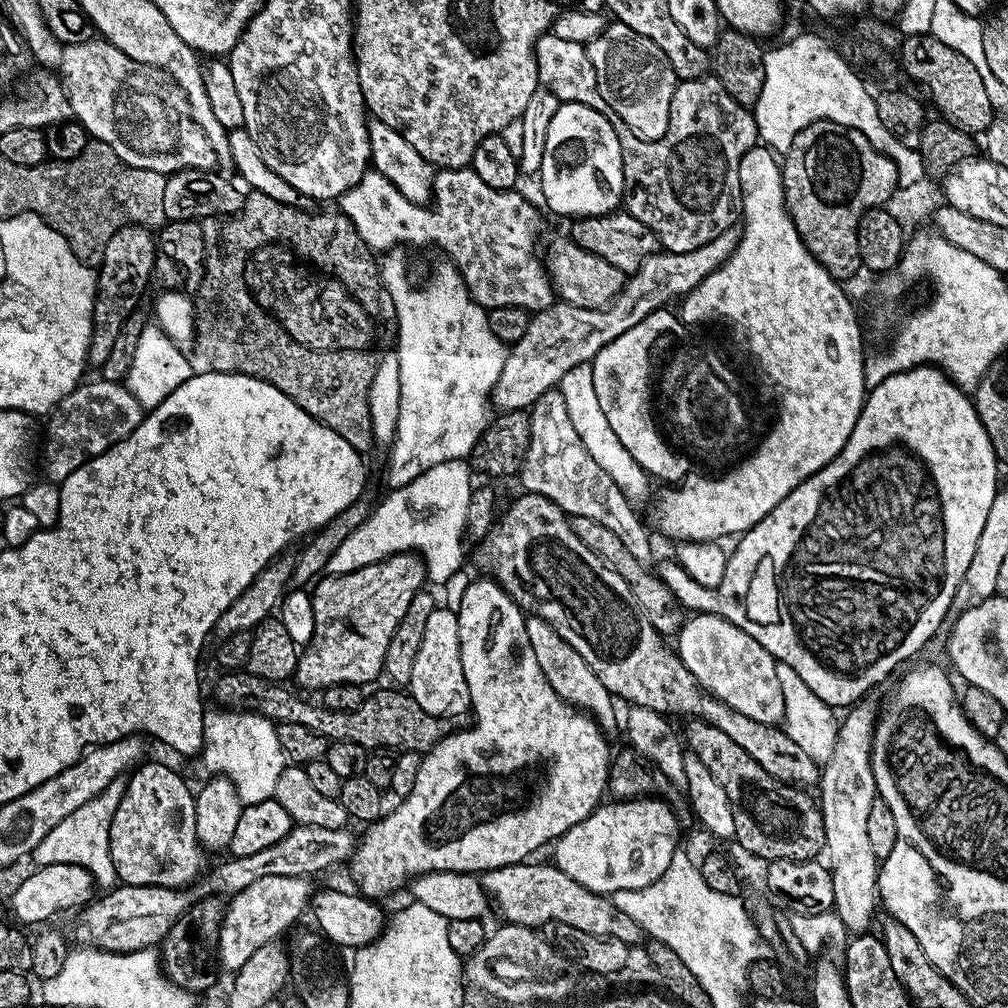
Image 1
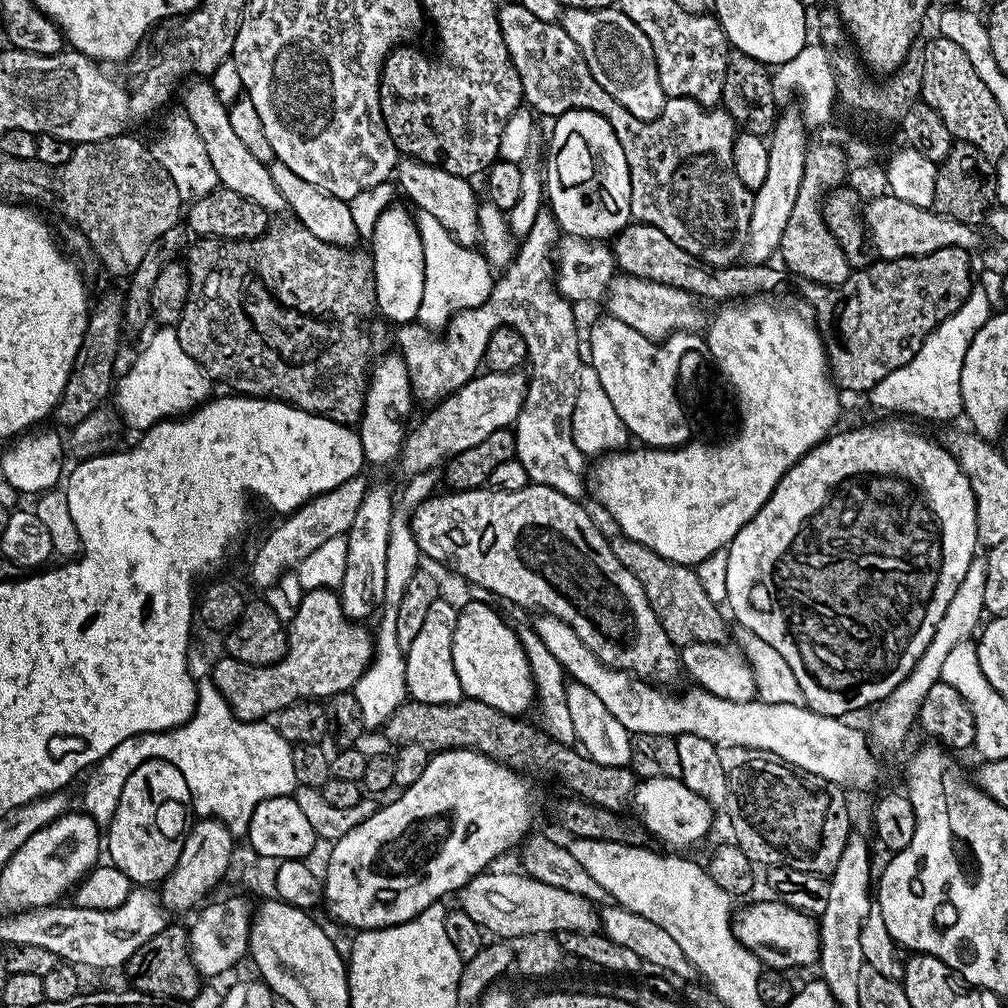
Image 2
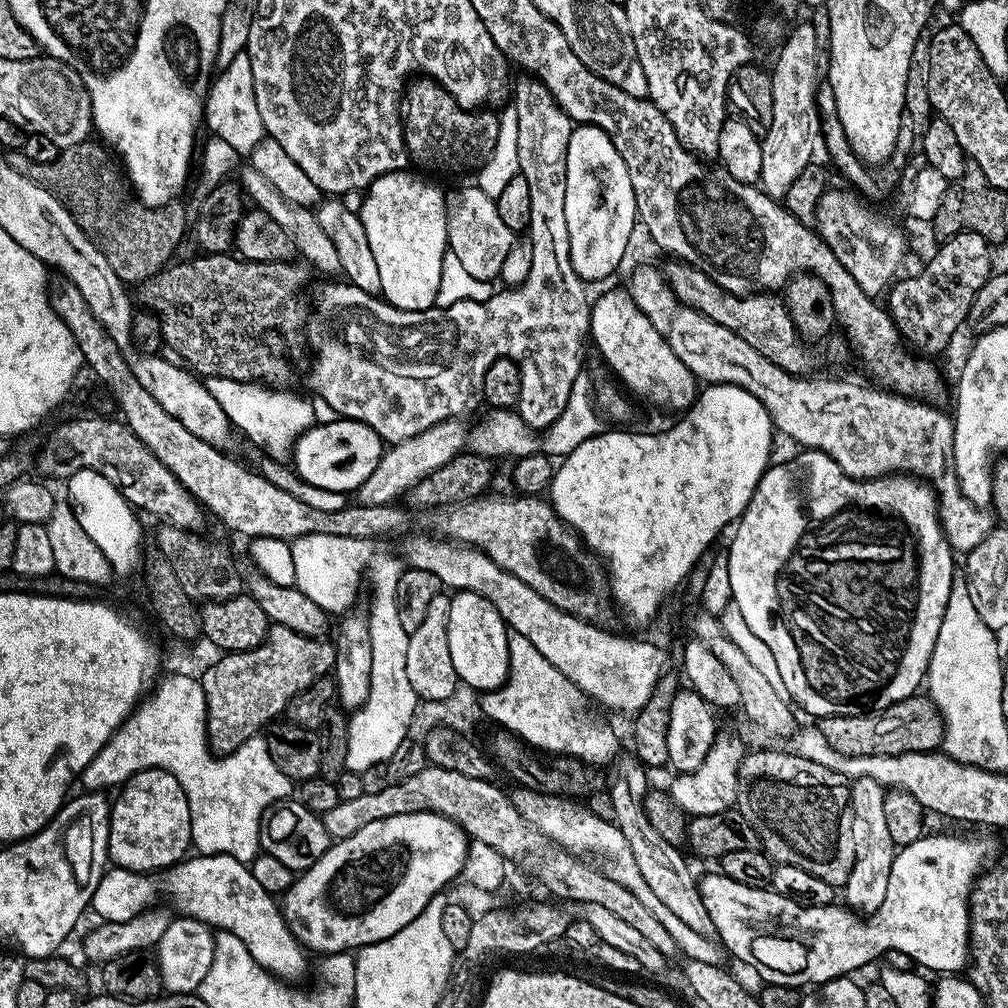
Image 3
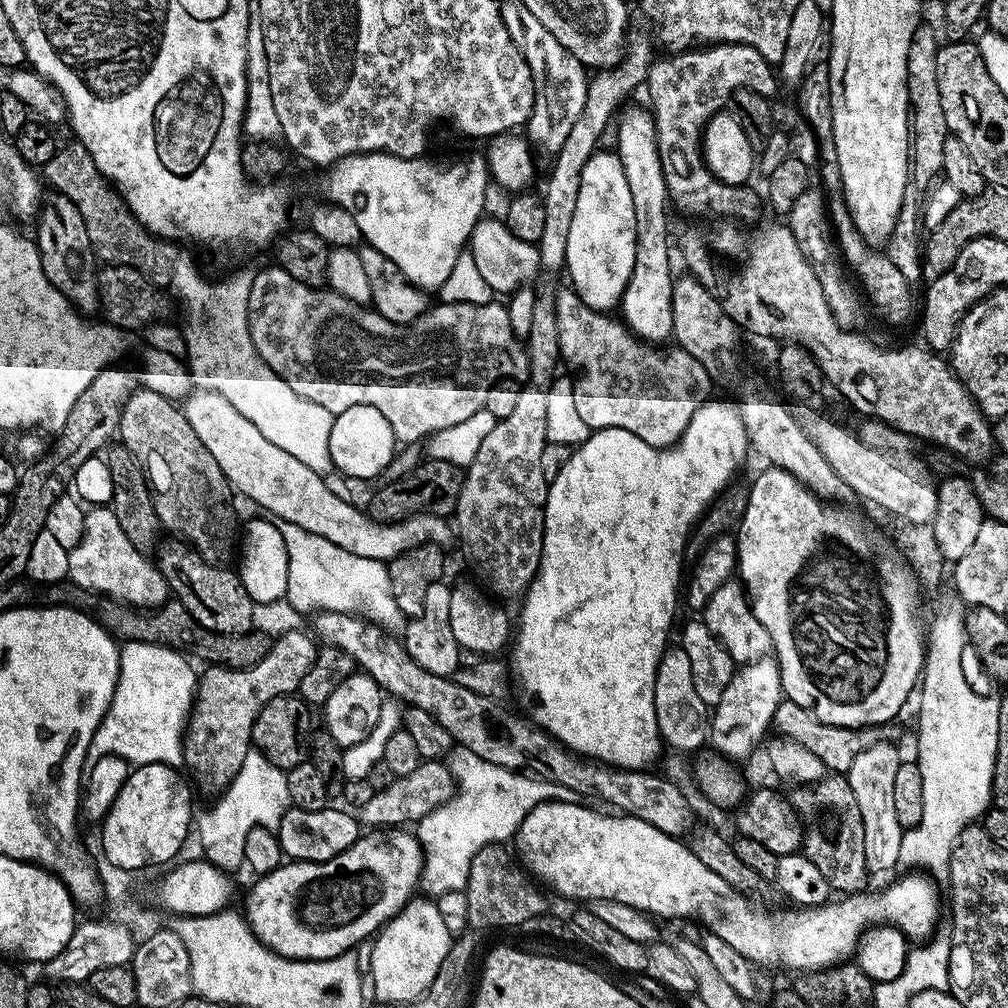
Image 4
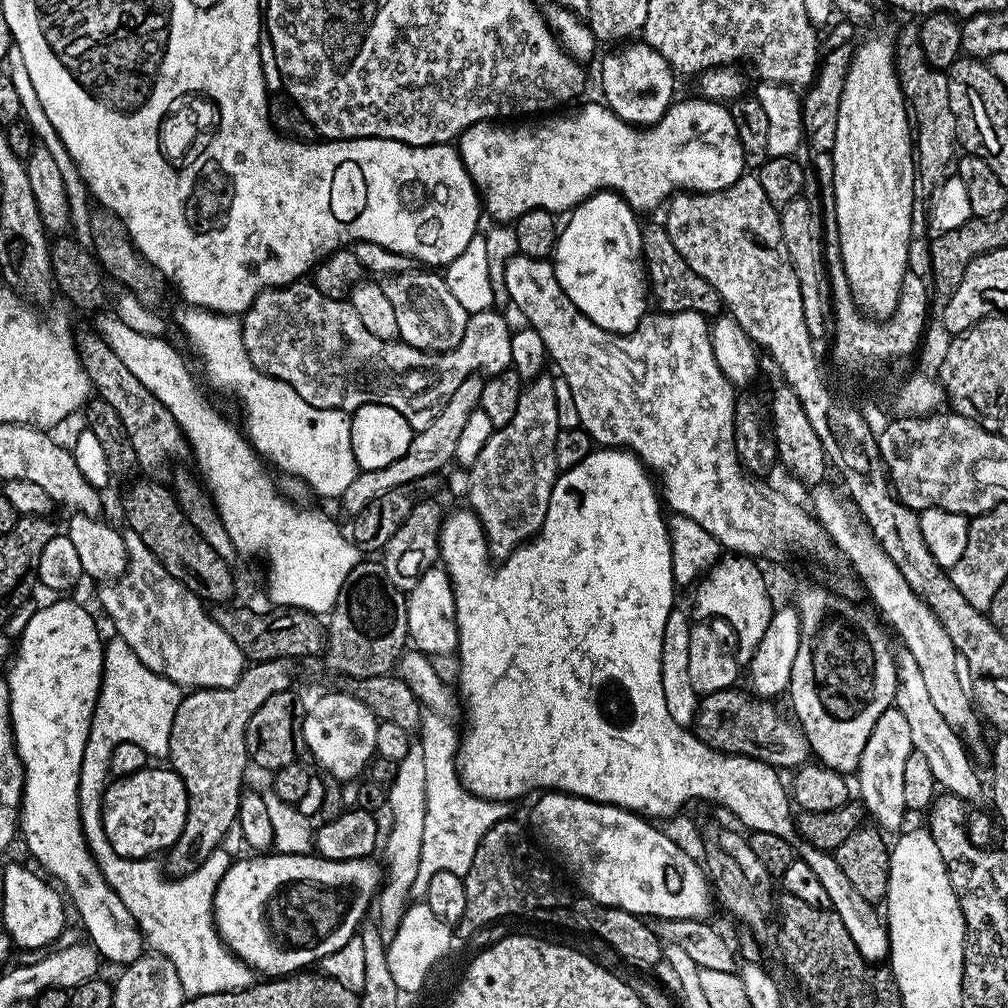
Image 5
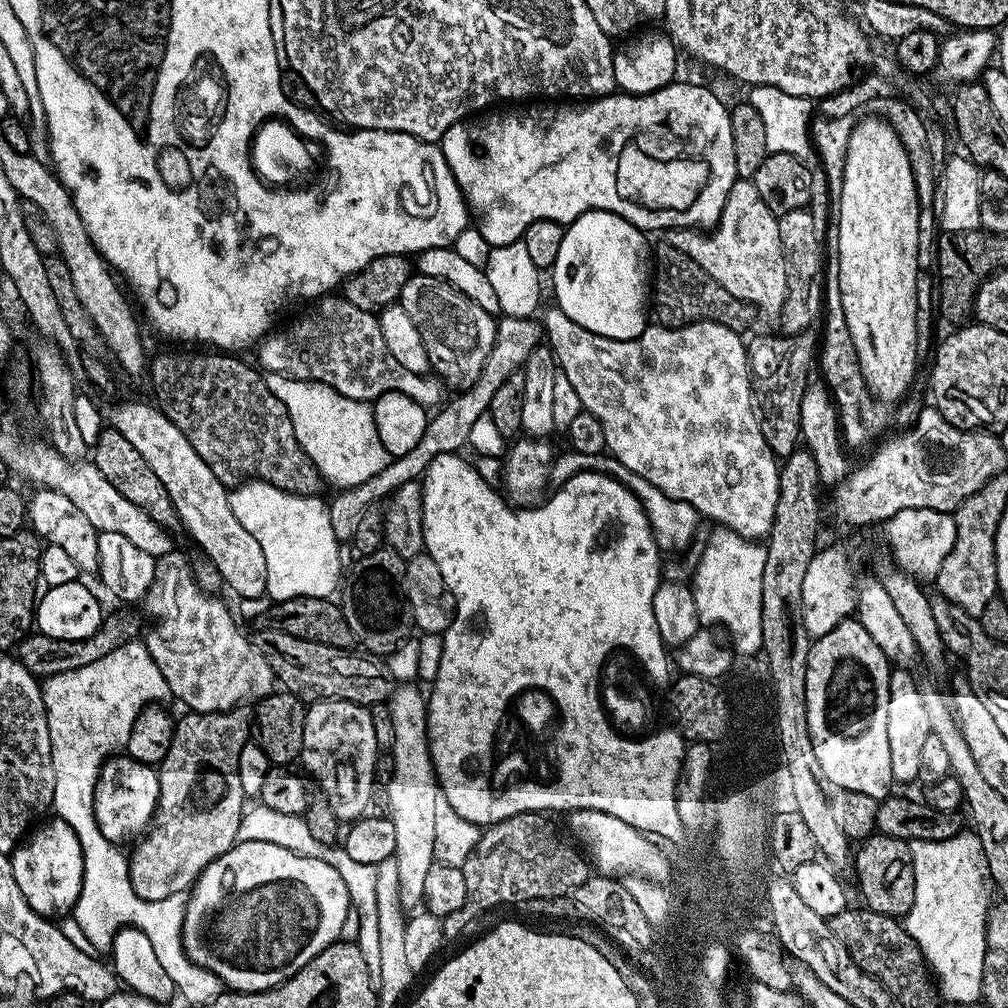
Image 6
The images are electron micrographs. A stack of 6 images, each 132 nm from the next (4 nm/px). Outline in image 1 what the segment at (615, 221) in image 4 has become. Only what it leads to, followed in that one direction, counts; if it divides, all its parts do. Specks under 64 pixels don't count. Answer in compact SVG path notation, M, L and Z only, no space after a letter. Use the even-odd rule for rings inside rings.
M561 103L546 134L539 180L549 210L560 216L610 216L617 211L624 198L622 146L608 117L585 104Z

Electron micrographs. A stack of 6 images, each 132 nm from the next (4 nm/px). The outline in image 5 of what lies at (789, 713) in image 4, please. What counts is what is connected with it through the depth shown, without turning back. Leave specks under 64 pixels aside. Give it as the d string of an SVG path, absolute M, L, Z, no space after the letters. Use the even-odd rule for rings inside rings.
M733 686L726 690L718 690L709 696L700 696L694 725L698 739L716 752L730 756L749 756L766 762L777 770L795 770L809 763L812 747L804 737L800 725L787 715L784 717L772 705L775 703L764 698L753 698L747 691L739 692L738 689L739 687Z

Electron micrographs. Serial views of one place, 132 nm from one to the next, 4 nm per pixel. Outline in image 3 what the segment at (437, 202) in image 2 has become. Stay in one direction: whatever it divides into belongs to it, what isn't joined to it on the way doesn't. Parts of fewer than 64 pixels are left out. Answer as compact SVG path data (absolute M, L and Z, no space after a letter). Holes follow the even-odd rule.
M477 186L464 188L448 205L448 251L462 264L462 269L473 278L495 281L502 270L502 262L506 262L506 254L510 254L514 243L514 233L502 217L498 214L498 206L495 199L488 197Z

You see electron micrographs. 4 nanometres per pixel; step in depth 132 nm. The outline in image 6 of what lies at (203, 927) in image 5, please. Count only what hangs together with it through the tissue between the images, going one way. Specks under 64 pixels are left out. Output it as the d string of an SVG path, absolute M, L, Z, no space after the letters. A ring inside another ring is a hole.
M134 639L106 654L106 658L98 658L98 662L82 666L82 670L47 677L42 691L54 766L51 811L68 823L70 830L74 830L81 847L84 873L74 917L81 934L88 939L87 947L100 954L107 953L121 928L140 928L146 938L150 938L150 946L154 946L158 962L166 969L166 974L170 974L170 982L174 982L179 999L188 1004L207 1006L226 991L226 986L184 953L180 935L185 897L171 896L165 900L138 898L138 894L134 894L134 886L130 886L128 856L120 853L116 849L119 847L102 834L94 814L94 790L101 766L127 745L130 730L145 705L169 699L168 683L166 678L162 678L162 670L158 670L149 654L147 643Z

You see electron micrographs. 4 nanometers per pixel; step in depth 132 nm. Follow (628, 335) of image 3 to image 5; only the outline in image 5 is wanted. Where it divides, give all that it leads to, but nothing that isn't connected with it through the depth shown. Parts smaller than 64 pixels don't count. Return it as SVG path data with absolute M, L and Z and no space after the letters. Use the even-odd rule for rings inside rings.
M628 42L617 47L617 52L610 53L601 62L600 88L604 91L602 100L610 111L618 114L618 118L622 118L627 124L657 124L662 114L666 114L666 110L674 103L672 91L676 88L677 77L666 58L658 54L658 50L643 42L634 43L636 42Z

